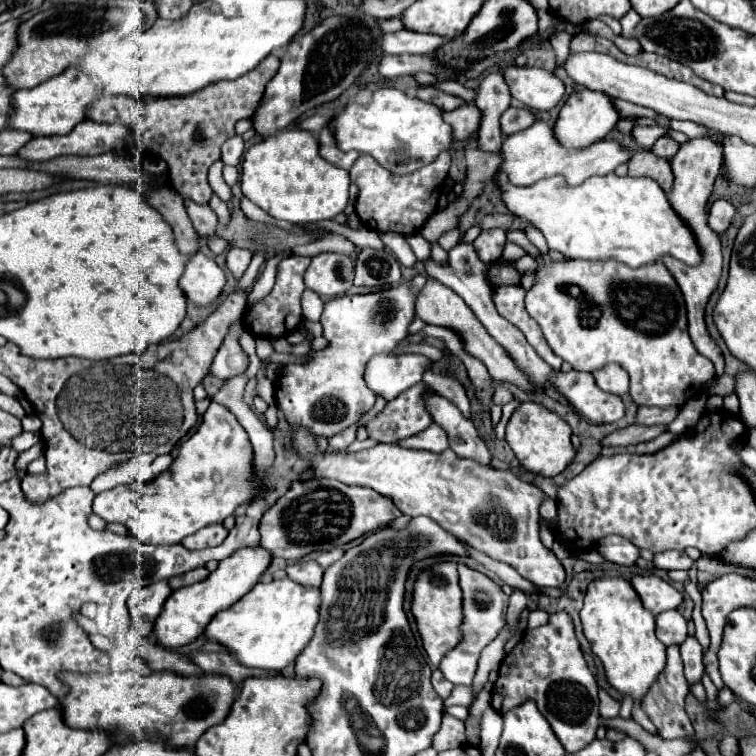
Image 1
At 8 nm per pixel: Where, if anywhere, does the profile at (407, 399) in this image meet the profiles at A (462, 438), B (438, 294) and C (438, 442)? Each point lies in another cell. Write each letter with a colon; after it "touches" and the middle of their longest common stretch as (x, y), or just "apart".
A: touches (426, 409)
B: apart
C: touches (416, 433)

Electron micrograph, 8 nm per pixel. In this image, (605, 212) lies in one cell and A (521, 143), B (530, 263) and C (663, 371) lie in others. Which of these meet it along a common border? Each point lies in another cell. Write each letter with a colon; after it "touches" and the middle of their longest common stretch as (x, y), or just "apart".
A: touches (552, 177)
B: apart
C: touches (615, 260)

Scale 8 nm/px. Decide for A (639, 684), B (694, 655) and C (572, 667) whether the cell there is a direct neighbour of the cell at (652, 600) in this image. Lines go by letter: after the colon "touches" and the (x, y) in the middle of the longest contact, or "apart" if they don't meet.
A: touches (640, 599)
B: apart
C: apart

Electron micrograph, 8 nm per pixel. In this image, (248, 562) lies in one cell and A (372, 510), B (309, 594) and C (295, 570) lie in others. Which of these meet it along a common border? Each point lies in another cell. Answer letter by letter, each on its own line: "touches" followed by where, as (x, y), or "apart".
A: touches (266, 550)
B: touches (228, 607)
C: apart

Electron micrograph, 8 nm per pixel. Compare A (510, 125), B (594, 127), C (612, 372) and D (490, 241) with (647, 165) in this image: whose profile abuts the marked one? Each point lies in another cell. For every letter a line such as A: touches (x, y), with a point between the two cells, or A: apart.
A: apart
B: apart
C: apart
D: apart

